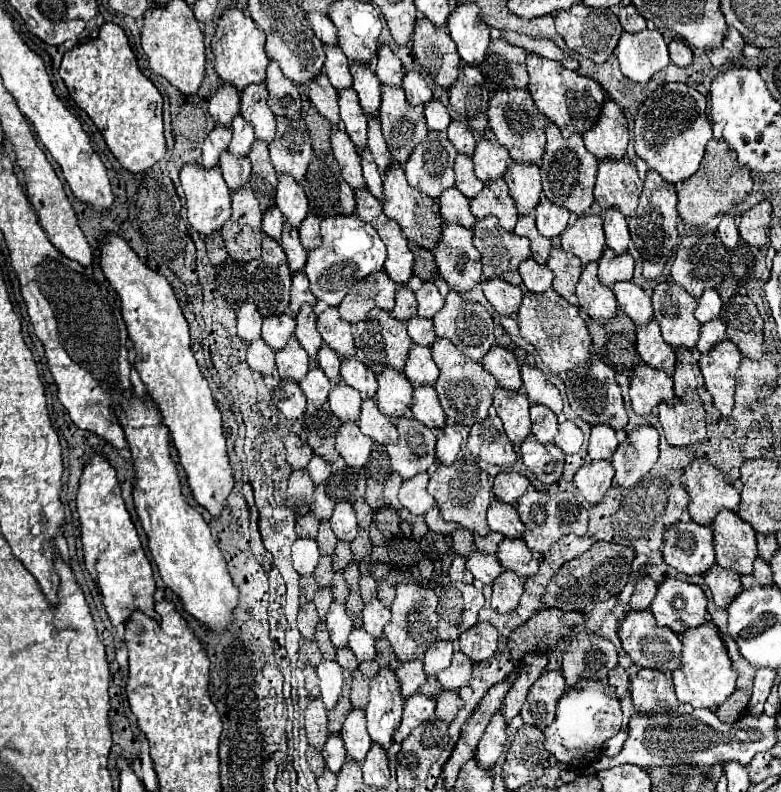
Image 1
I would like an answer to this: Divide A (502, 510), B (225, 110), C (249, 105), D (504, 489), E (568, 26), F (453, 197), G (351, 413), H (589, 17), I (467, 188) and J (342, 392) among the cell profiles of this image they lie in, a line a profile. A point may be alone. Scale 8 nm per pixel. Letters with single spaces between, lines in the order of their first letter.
A
B
C
D
E H
F
G J
I

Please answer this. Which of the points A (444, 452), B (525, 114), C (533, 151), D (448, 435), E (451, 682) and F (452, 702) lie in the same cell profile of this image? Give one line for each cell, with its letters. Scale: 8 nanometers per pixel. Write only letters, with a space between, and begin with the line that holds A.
A D
B C
E
F

